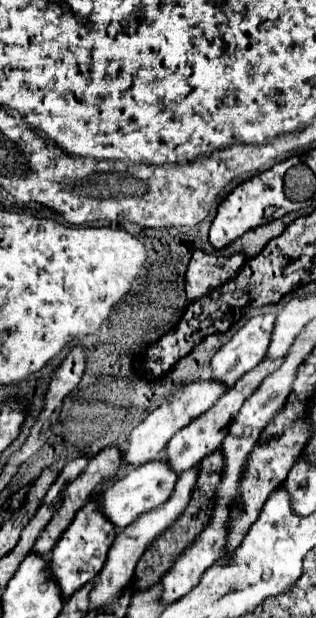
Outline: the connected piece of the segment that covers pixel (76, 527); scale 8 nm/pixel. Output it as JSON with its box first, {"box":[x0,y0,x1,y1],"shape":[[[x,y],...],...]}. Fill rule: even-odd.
{"box":[50,500,116,600],"shape":[[[90,500],[88,506],[84,506],[76,514],[76,518],[68,526],[68,530],[60,536],[56,546],[50,550],[50,570],[52,570],[54,580],[60,586],[62,600],[70,598],[80,586],[84,586],[86,582],[92,582],[96,578],[96,574],[100,572],[100,568],[106,562],[106,554],[108,554],[108,548],[110,548],[114,536],[116,536],[114,526],[104,518],[104,514],[98,510],[98,504],[94,500]]]}

